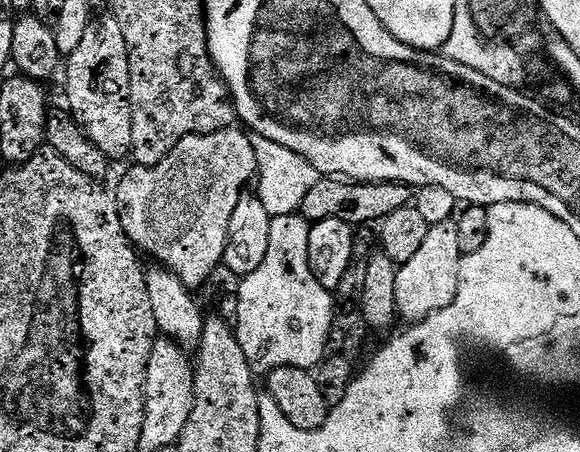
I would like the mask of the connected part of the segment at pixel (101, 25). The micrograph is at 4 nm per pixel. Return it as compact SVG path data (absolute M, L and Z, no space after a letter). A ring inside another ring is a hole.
M97 15L90 22L82 43L74 54L66 57L66 72L68 68L68 104L67 111L72 113L80 123L90 142L106 154L109 161L116 162L123 156L127 157L132 150L132 99L130 98L130 62L126 38L122 38L122 26L118 26L115 16Z

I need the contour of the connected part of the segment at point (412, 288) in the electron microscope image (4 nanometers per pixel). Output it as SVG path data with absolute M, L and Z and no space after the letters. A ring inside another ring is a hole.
M455 223L433 224L428 229L422 247L410 262L399 265L397 274L397 313L408 322L425 320L430 314L450 306L458 294L460 257L458 230Z

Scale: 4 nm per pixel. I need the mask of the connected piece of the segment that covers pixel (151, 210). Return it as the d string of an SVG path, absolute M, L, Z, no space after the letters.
M239 127L223 128L217 132L210 134L202 134L201 136L187 136L182 138L182 142L178 142L178 146L174 146L174 150L170 150L170 154L166 154L166 158L162 158L162 162L158 162L154 166L147 168L141 164L132 166L132 169L125 174L120 180L120 185L114 188L114 199L120 209L120 221L124 227L124 232L128 235L129 240L141 253L144 252L148 256L153 256L155 263L162 268L169 268L175 276L180 279L189 290L197 290L205 283L211 281L213 272L221 267L224 251L226 250L226 242L230 234L230 218L234 218L234 206L238 206L238 202L244 195L248 183L257 179L256 171L256 155L254 154L254 146L252 145L252 136L247 131L241 130Z

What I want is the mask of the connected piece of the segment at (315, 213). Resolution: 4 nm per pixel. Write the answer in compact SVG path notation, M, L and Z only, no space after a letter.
M322 178L309 190L306 198L302 198L298 212L309 222L338 218L353 226L372 226L394 214L394 210L409 207L413 200L413 189L407 184L374 184L347 178Z

